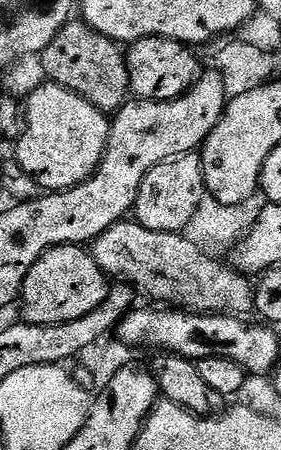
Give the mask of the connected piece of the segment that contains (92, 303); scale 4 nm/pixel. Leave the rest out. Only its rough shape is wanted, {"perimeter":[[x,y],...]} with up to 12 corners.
{"perimeter":[[57,245],[27,271],[30,325],[91,315],[110,278],[92,252]]}

